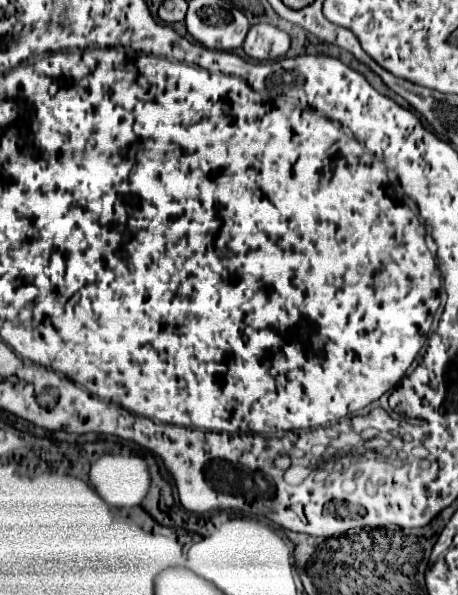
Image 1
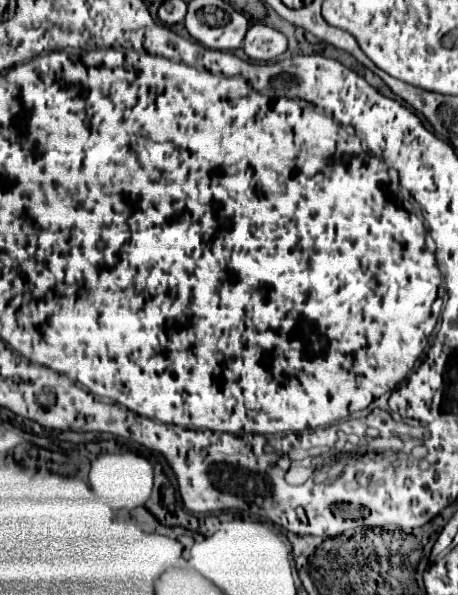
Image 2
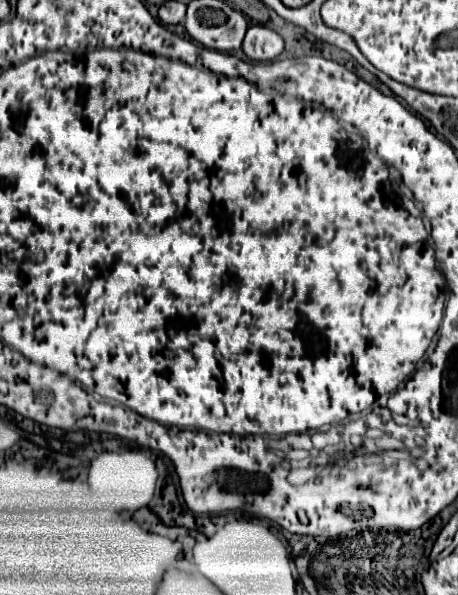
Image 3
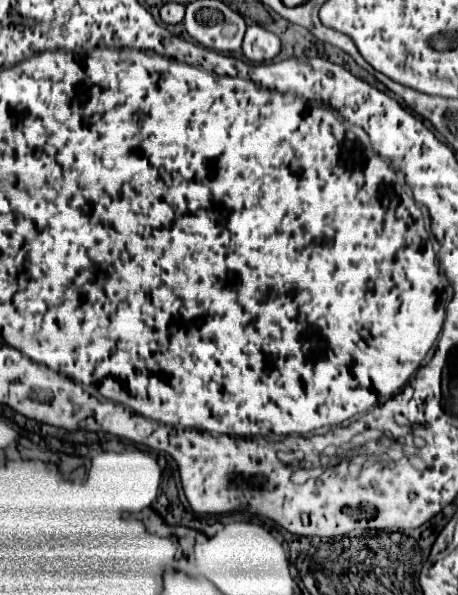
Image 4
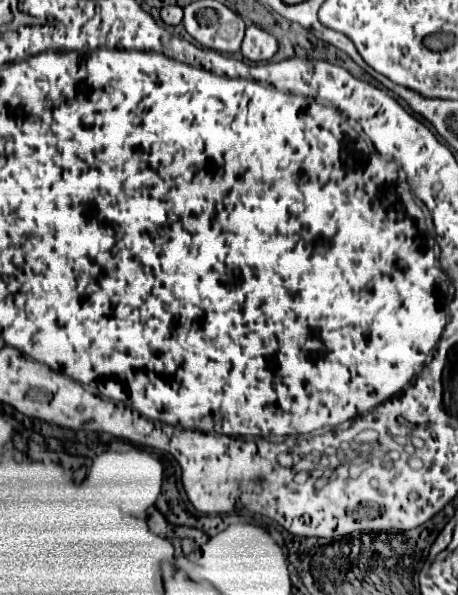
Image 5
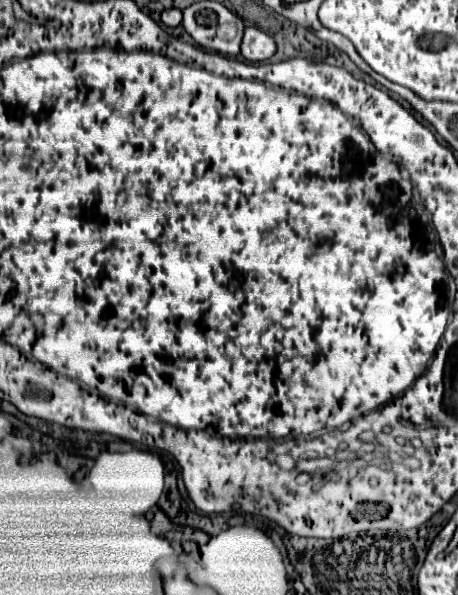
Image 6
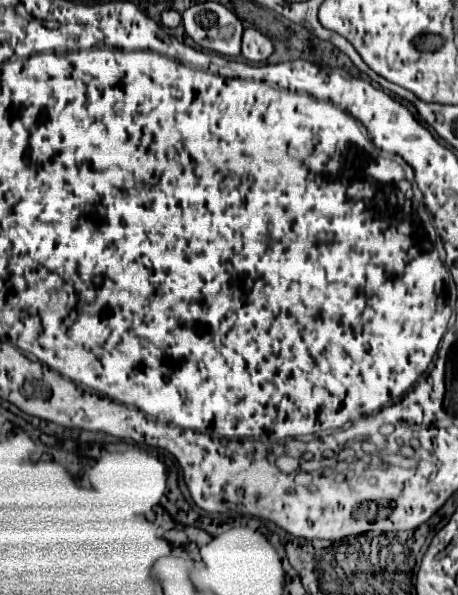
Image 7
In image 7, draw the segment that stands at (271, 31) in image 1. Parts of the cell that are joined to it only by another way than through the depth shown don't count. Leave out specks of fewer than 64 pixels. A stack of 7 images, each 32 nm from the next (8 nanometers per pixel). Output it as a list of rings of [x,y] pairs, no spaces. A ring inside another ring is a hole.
[[[246,28],[242,38],[242,56],[249,62],[264,62],[274,52],[272,40],[256,28]]]

